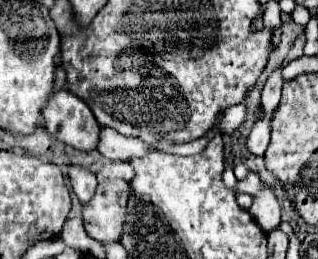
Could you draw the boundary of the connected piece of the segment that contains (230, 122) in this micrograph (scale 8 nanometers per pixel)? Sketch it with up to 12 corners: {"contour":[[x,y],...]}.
{"contour":[[246,102],[224,110],[220,130],[236,132],[246,120]]}

